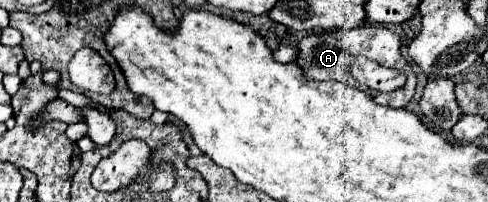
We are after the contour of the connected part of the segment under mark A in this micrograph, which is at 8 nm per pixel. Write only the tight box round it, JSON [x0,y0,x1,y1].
[294,27,416,107]

